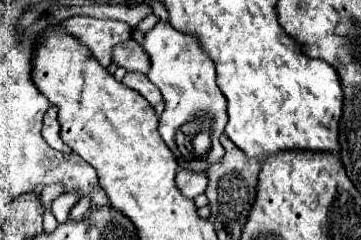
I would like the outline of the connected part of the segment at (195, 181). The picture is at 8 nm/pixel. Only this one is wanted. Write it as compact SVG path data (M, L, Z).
M180 171L176 175L176 187L188 199L194 199L196 195L204 193L206 191L206 183L208 183L208 179L206 179L204 173L184 173L184 171Z

